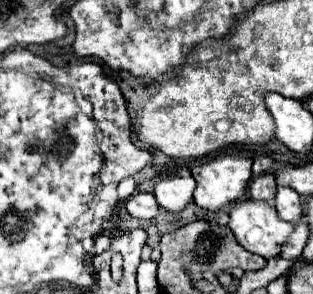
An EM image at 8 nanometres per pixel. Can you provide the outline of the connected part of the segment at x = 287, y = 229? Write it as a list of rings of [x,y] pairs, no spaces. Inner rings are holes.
[[[243,200],[229,212],[229,228],[247,252],[265,260],[279,256],[281,246],[293,232],[293,224],[279,220],[273,206],[261,200]]]

